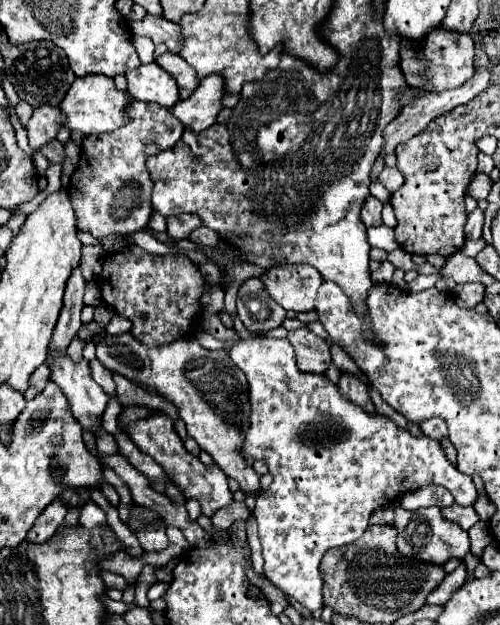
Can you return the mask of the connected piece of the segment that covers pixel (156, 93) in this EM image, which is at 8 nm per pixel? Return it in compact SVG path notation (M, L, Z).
M155 63L141 65L135 71L127 71L127 85L129 85L129 97L137 101L153 101L161 107L173 107L179 101L179 91L175 79L171 79L169 73L165 73Z

